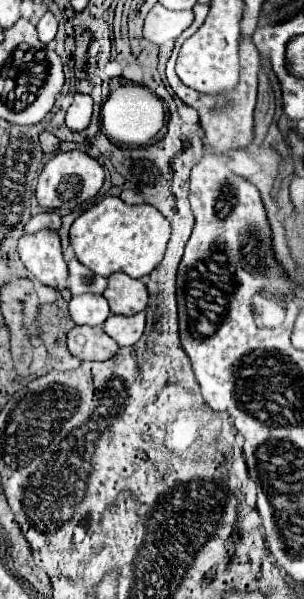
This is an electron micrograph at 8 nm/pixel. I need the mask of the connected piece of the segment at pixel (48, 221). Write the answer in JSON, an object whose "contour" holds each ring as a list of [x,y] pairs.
{"contour":[[[45,212],[45,214],[33,216],[27,222],[25,234],[35,234],[39,230],[55,230],[55,232],[59,232],[59,228],[61,228],[61,216],[57,212]]]}

